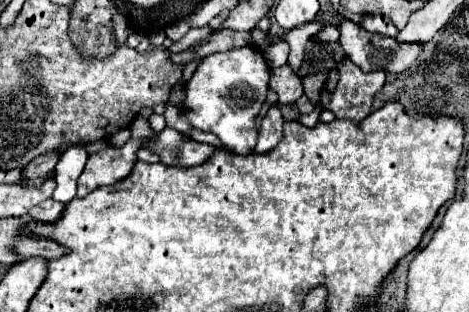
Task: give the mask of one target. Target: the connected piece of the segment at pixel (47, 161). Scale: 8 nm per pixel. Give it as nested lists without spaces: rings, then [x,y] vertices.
[[[50,150],[50,152],[38,156],[38,160],[32,160],[24,168],[26,176],[28,178],[46,178],[46,176],[54,174],[54,168],[56,168],[56,162],[60,160],[60,156],[62,156],[62,152],[58,152],[58,150],[54,150],[54,152]]]

